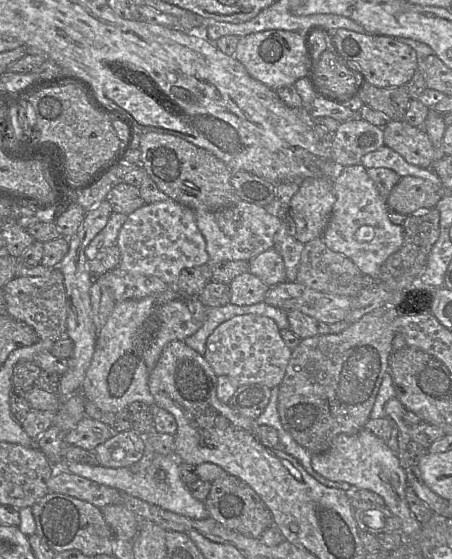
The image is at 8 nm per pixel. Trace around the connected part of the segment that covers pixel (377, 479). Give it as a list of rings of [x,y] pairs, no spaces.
[[[363,428],[353,435],[340,434],[333,441],[330,448],[317,455],[312,455],[311,465],[314,471],[324,478],[334,482],[346,482],[358,489],[367,489],[377,493],[385,501],[385,506],[401,520],[401,534],[407,540],[413,538],[419,532],[421,524],[411,513],[406,501],[407,479],[403,468],[400,465],[397,455],[390,450],[387,443],[375,436],[369,430]]]

